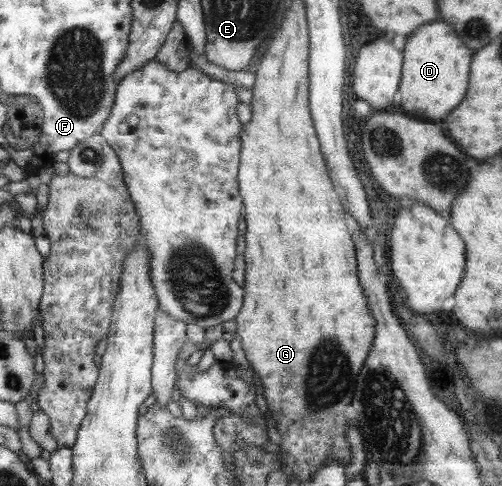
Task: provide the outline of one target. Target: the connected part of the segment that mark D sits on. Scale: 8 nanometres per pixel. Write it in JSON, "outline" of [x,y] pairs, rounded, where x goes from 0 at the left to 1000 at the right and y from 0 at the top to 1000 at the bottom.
{"outline":[[[861,45],[829,58],[821,74],[797,82],[805,121],[801,126],[799,171],[793,173],[793,206],[805,235],[833,247],[876,247],[896,230],[928,189],[936,103],[904,70],[900,53]]]}

